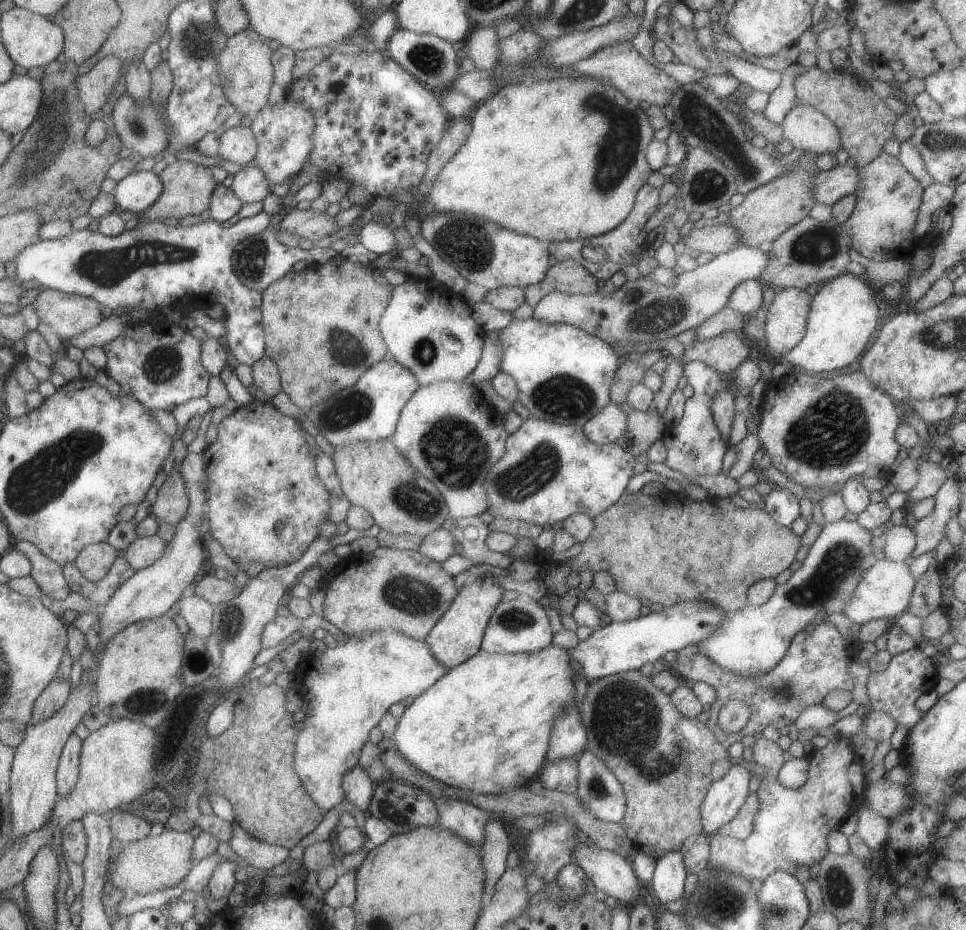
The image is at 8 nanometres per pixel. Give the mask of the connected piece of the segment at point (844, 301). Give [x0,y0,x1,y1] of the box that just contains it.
[781,272,880,375]

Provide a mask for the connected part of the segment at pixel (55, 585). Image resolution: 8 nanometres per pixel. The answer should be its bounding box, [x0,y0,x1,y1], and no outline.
[12,541,70,600]

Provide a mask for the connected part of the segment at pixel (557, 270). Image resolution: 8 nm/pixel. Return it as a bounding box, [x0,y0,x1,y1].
[523,260,599,307]

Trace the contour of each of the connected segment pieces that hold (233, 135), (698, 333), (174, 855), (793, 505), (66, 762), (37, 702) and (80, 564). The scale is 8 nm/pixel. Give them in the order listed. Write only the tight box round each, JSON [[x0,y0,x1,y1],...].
[[217,127,257,167],[693,306,747,340],[108,830,193,894],[763,487,800,527],[55,733,81,796],[28,677,71,726],[74,541,118,581]]

